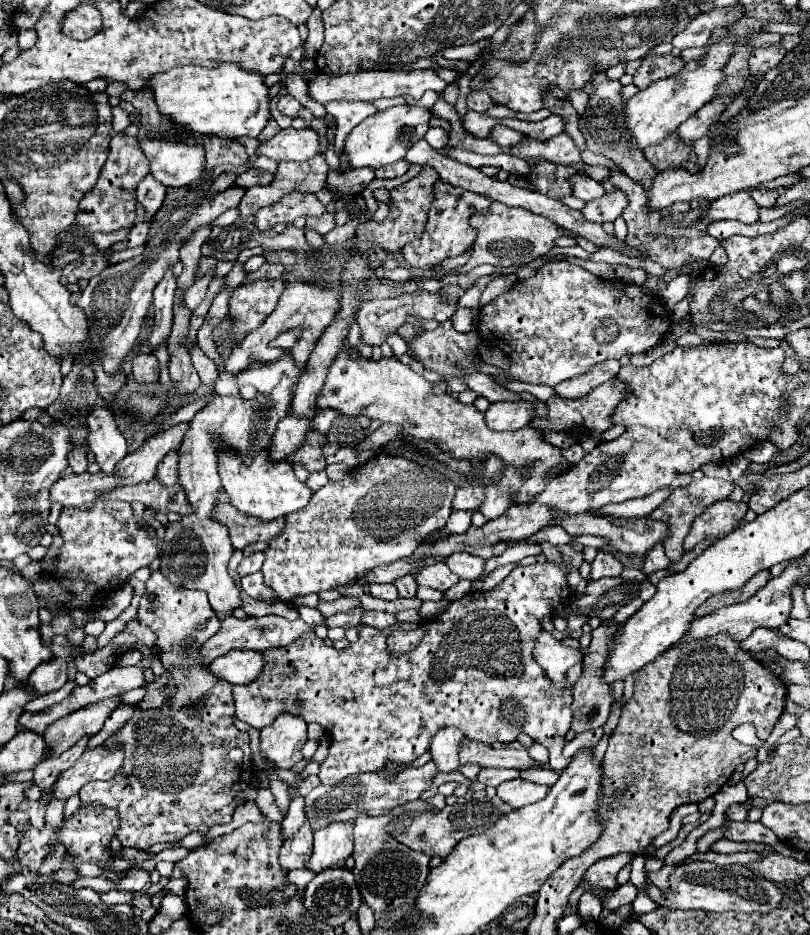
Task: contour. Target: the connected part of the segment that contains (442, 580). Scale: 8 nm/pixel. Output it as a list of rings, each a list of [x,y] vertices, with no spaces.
[[[439,562],[439,564],[435,564],[435,566],[423,568],[423,570],[417,574],[415,580],[417,580],[417,584],[421,584],[421,586],[429,586],[429,588],[435,588],[435,590],[445,592],[445,590],[449,590],[451,586],[455,586],[455,584],[459,582],[459,576],[453,574],[453,572],[449,572],[447,564]]]

